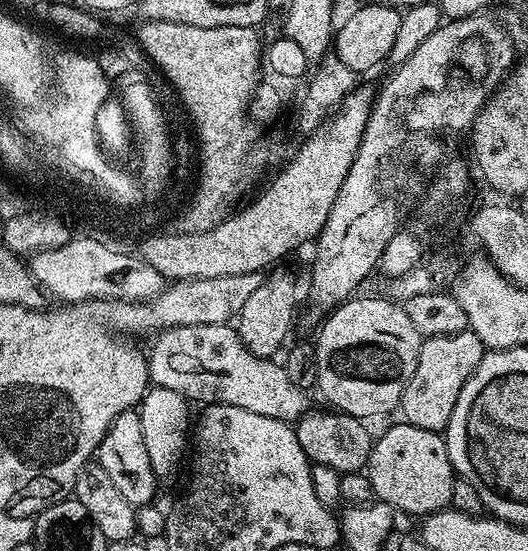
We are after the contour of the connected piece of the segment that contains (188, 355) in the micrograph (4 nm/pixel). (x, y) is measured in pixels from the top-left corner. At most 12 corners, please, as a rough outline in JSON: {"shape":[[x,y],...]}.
{"shape":[[230,324],[161,329],[151,385],[297,422],[307,389]]}

